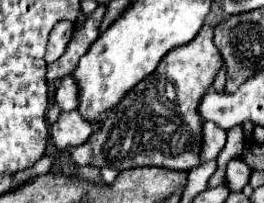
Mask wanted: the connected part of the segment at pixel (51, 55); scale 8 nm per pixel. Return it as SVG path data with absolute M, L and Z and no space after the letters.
M59 21L59 23L53 27L51 35L49 35L45 61L47 61L47 63L57 61L57 59L63 55L63 51L65 51L65 47L67 47L67 43L71 41L71 37L73 37L73 23L69 23L69 21Z

